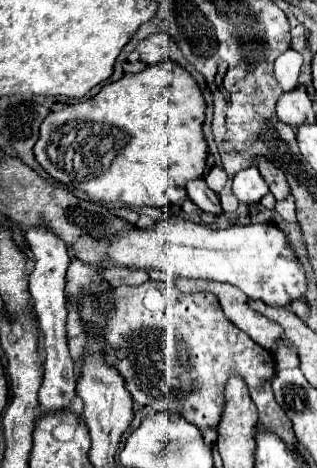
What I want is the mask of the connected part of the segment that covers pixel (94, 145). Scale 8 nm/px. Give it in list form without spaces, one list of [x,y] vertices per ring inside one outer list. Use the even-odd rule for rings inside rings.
[[[163,60],[161,64],[153,64],[153,66],[147,66],[143,72],[137,72],[137,74],[125,74],[121,80],[117,82],[111,82],[111,84],[105,84],[97,96],[85,100],[85,102],[77,102],[77,104],[69,104],[65,106],[63,110],[59,112],[51,112],[43,124],[41,124],[41,136],[35,144],[35,158],[37,162],[45,168],[45,172],[49,176],[53,176],[55,180],[67,184],[67,186],[73,186],[81,192],[85,192],[93,202],[117,202],[123,204],[123,206],[129,206],[129,208],[135,208],[135,206],[165,206],[171,202],[171,198],[177,198],[177,190],[183,190],[185,184],[187,184],[187,194],[189,198],[203,210],[203,212],[209,212],[209,214],[215,214],[219,216],[223,210],[221,210],[221,204],[219,204],[219,196],[205,184],[205,180],[201,178],[203,176],[203,170],[205,170],[205,160],[207,160],[207,142],[205,142],[205,136],[203,136],[203,120],[205,120],[205,100],[203,100],[203,94],[199,90],[199,84],[193,80],[193,76],[181,68],[177,62],[173,60]]]

